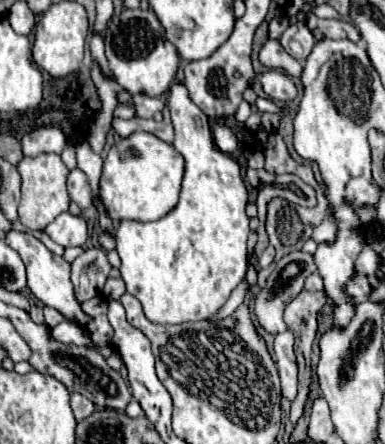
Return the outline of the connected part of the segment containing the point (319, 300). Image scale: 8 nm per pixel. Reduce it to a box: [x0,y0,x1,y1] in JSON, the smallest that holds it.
[284,290,328,422]

